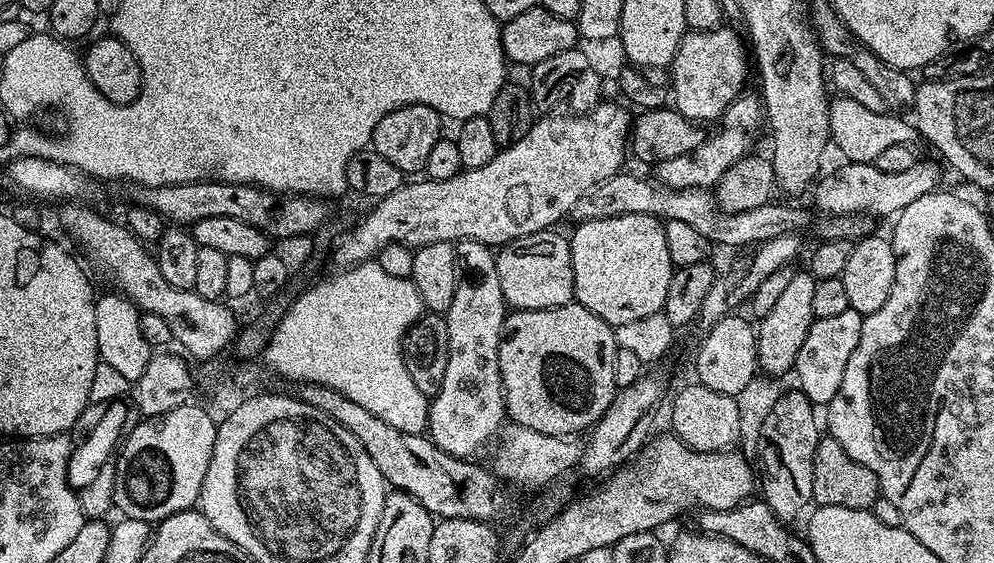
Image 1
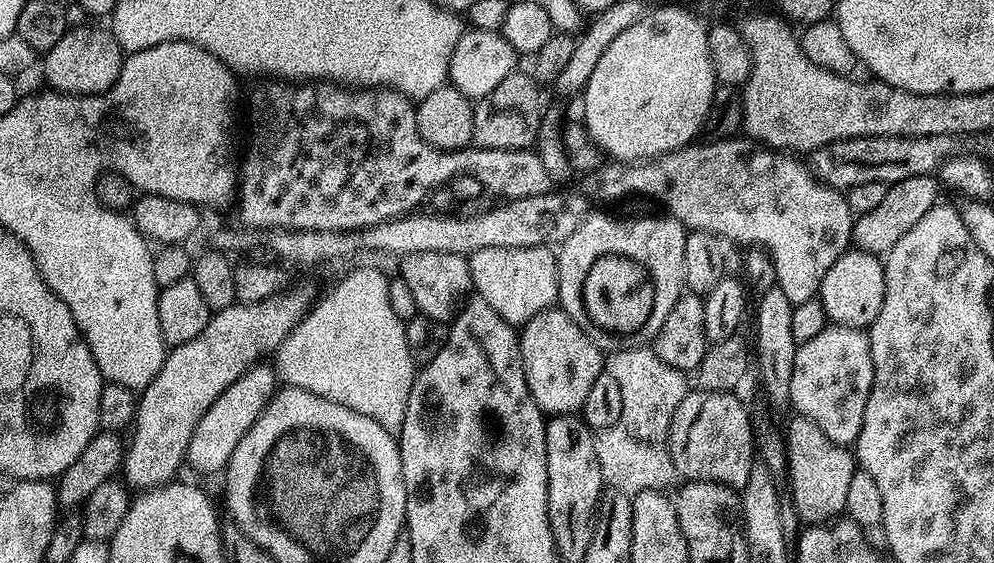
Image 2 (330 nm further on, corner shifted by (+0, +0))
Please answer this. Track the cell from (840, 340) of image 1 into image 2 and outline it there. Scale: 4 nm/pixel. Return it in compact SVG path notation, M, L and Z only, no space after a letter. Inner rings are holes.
M829 323L822 334L796 346L794 378L790 381L790 405L795 415L810 418L835 444L855 445L862 430L866 398L874 386L874 362L863 328ZM796 408L796 409L795 409Z

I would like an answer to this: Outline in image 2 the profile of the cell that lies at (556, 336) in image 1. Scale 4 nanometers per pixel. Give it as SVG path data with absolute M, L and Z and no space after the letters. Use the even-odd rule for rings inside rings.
M559 306L534 314L534 318L522 325L518 335L526 386L540 411L548 416L579 413L590 394L594 378L604 371L606 356L602 349Z

